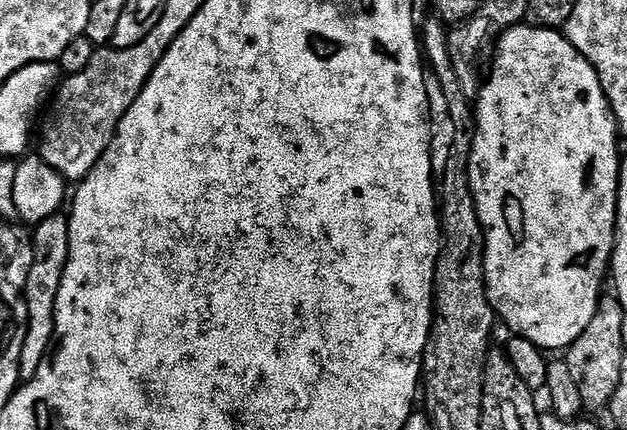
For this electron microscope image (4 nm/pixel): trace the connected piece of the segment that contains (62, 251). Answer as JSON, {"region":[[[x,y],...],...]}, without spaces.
{"region":[[[58,214],[36,225],[32,233],[33,261],[27,274],[25,301],[27,302],[27,330],[23,338],[23,350],[19,354],[19,370],[22,381],[35,378],[39,366],[44,364],[51,352],[57,327],[55,326],[55,302],[63,278],[63,270],[69,257],[69,218]]]}

